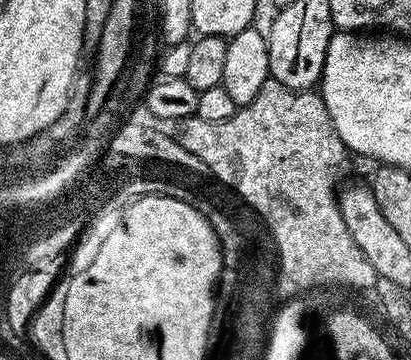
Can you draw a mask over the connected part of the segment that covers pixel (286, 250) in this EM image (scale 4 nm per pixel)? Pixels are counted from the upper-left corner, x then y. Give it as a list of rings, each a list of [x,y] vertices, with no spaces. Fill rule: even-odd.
[[[268,77],[265,85],[261,85],[261,93],[236,109],[229,121],[205,121],[198,117],[182,120],[179,142],[194,156],[203,156],[210,167],[214,167],[217,178],[223,176],[228,184],[234,184],[238,198],[247,196],[270,220],[282,247],[287,285],[307,287],[307,284],[322,283],[324,288],[374,288],[377,276],[373,265],[369,265],[369,257],[357,249],[357,241],[349,237],[345,217],[341,217],[339,195],[335,191],[347,167],[349,152],[341,137],[337,137],[329,109],[325,109],[325,101],[318,90],[290,91]]]

